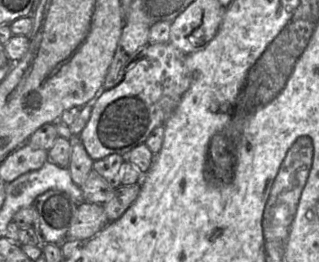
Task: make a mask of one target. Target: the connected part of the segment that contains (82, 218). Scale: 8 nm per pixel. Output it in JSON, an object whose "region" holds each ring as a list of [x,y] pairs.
{"region":[[[82,202],[77,207],[67,239],[89,240],[101,231],[109,220],[103,205]]]}

